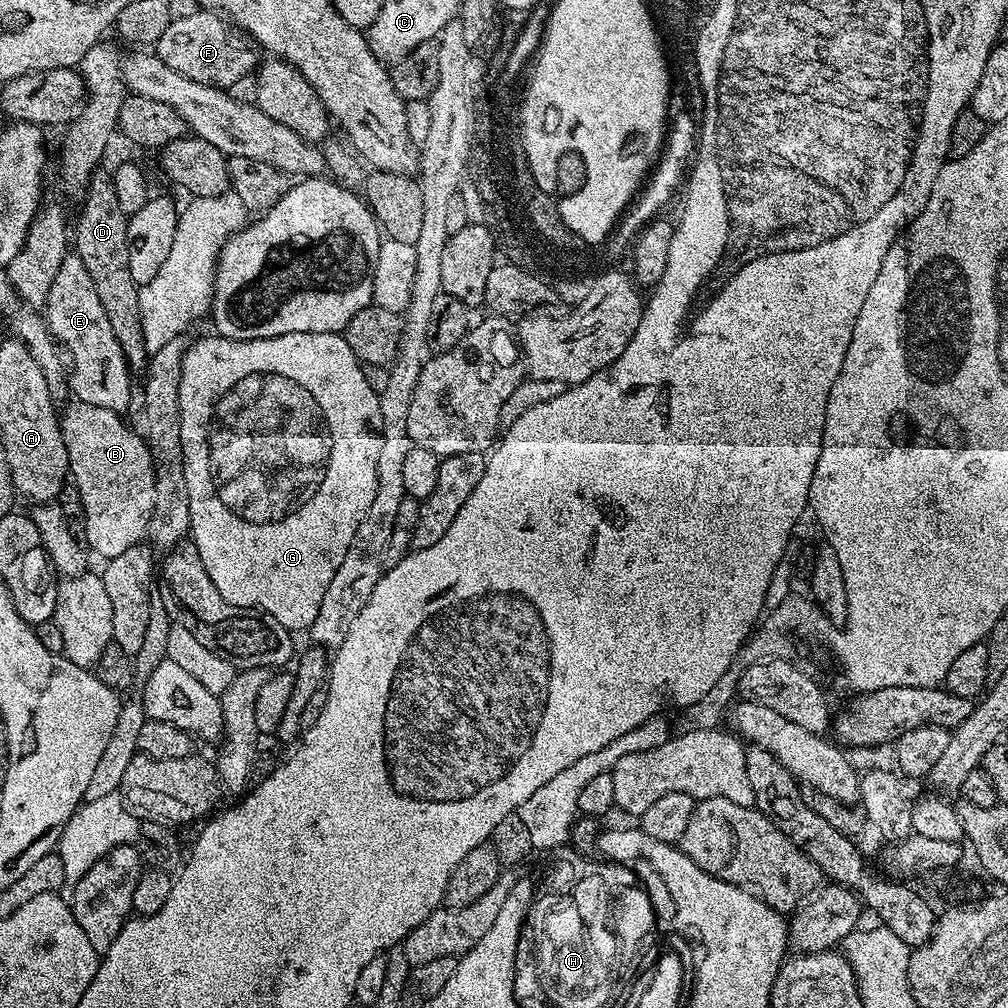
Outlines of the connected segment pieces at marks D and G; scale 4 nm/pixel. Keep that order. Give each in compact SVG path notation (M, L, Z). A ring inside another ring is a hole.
M94 175L80 205L80 217L76 224L74 220L75 255L82 258L82 266L86 266L90 279L94 281L94 290L98 290L102 310L106 310L106 318L110 318L110 330L114 330L114 338L118 338L118 346L122 346L122 354L128 361L129 369L143 369L149 361L150 349L144 341L146 330L138 310L140 290L130 274L128 216L122 206L118 206L111 175Z
M303 332L303 333L302 333L302 334L282 334L282 335L281 335L281 336L279 336L279 337L278 337L278 338L262 338L262 339L261 339L261 340L231 340L231 339L230 339L230 338L226 338L226 337L225 337L225 336L221 336L221 335L219 335L219 334L211 334L211 335L212 335L212 336L204 336L204 337L202 337L202 338L201 338L201 340L200 340L200 341L198 341L198 342L197 342L197 344L194 344L194 342L192 342L192 343L189 343L189 344L188 344L188 345L187 345L187 352L186 352L186 353L185 353L185 355L184 355L184 357L183 357L183 358L182 358L182 364L181 364L181 380L180 380L180 381L179 381L179 382L178 382L178 404L177 404L177 405L178 405L178 406L179 406L179 408L180 408L180 422L181 422L181 442L182 442L182 454L183 454L183 455L184 455L184 469L185 469L185 470L186 470L186 490L190 490L190 544L191 544L191 547L193 547L193 548L195 548L195 549L196 549L196 552L197 552L197 553L198 553L198 554L199 554L199 555L200 555L200 557L201 557L201 558L202 558L202 566L206 566L206 574L210 574L210 582L211 582L211 583L212 583L212 585L214 585L214 587L216 587L216 589L217 589L217 590L218 590L218 594L222 594L222 598L226 598L226 602L227 602L227 603L228 603L228 604L229 604L229 605L230 605L230 606L238 606L238 607L239 607L239 608L255 608L255 609L256 609L256 611L257 611L257 612L265 612L265 613L266 613L266 614L270 614L270 615L271 615L271 616L273 616L273 617L274 617L274 618L278 618L278 622L282 622L282 626L286 626L286 627L287 627L287 628L288 628L288 631L289 631L289 632L291 632L291 633L293 633L293 634L299 634L299 632L300 632L300 631L302 631L302 630L303 630L303 628L304 628L304 631L305 631L305 630L308 630L308 629L311 629L311 626L312 626L312 623L313 623L313 622L314 622L314 618L318 618L318 606L322 606L322 598L326 598L326 589L327 589L327 588L328 588L328 587L329 587L329 586L330 586L330 581L331 581L331 580L333 580L333 578L334 578L334 574L338 574L338 566L342 566L342 558L346 558L346 550L350 550L350 542L354 542L354 530L358 530L358 526L362 526L362 518L366 518L366 510L370 510L370 502L374 502L374 490L378 490L378 450L382 450L382 434L381 434L381 433L380 433L380 431L381 431L381 430L382 430L382 410L381 410L381 409L380 409L380 398L379 398L379 395L378 395L378 393L376 393L376 392L375 392L375 391L374 391L374 390L370 390L370 382L366 382L366 374L365 374L365 373L364 373L364 370L363 370L363 367L362 367L362 365L361 365L361 362L360 362L360 359L358 359L358 358L357 358L357 357L356 357L356 355L355 355L355 354L354 354L354 350L350 350L350 346L349 346L349 345L348 345L348 343L346 343L346 341L345 341L345 340L344 340L344 337L343 337L343 335L340 335L340 334L337 334L337 333L335 333L335 332L327 332L327 333L326 333L326 334L310 334L310 333L309 333L309 332Z

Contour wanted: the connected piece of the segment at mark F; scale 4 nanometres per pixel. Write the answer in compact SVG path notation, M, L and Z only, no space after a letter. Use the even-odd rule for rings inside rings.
M207 10L195 11L185 16L177 15L170 26L166 26L162 38L158 38L154 46L154 55L166 62L170 70L178 70L178 74L186 74L186 78L203 86L227 90L238 82L238 78L253 75L258 68L257 45L223 15Z

